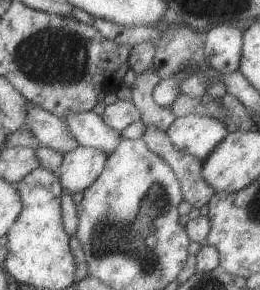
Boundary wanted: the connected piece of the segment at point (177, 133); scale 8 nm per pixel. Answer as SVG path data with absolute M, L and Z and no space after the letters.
M191 114L177 116L166 132L171 143L203 161L230 131L214 117Z

